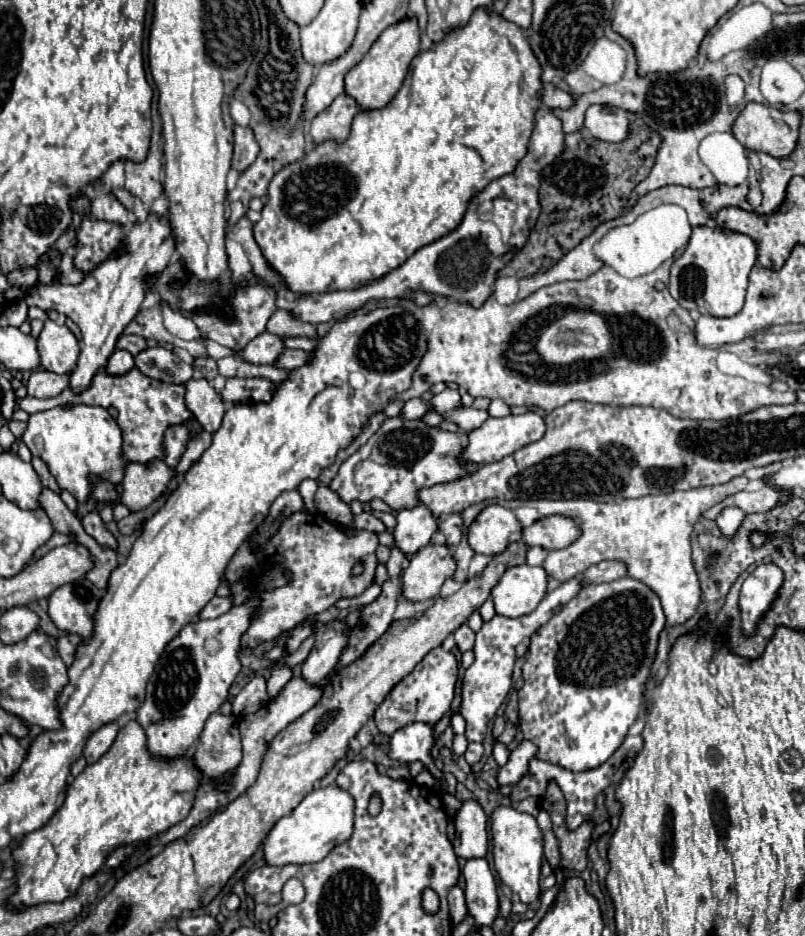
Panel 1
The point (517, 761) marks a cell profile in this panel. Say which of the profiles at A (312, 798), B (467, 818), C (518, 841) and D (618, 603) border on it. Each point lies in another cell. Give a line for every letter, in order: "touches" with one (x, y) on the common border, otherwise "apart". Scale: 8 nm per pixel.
A: apart
B: apart
C: apart
D: touches (534, 745)

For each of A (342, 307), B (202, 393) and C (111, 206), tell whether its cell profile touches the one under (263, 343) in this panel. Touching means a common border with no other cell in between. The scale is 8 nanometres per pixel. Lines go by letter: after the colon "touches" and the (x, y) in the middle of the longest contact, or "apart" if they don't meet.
A: apart
B: apart
C: apart

